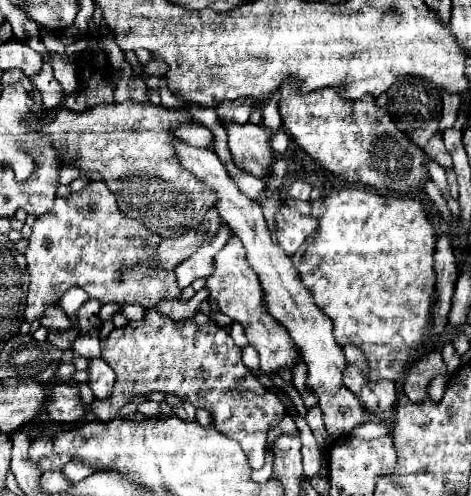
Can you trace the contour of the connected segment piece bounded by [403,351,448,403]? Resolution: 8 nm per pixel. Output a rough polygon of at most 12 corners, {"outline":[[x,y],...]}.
{"outline":[[440,351],[421,355],[403,377],[403,393],[419,403],[433,377],[447,375]]}

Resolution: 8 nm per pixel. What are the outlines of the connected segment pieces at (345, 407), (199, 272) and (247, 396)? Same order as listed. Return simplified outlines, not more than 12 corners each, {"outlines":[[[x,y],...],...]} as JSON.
{"outlines":[[[177,143],[183,167],[217,193],[269,313],[309,369],[327,433],[369,419],[341,381],[343,349],[259,203],[211,149]],[[223,225],[211,241],[175,267],[180,289],[214,272],[214,257],[229,241]],[[149,309],[113,329],[101,359],[111,421],[153,391],[197,403],[263,467],[285,405],[209,315]]]}

